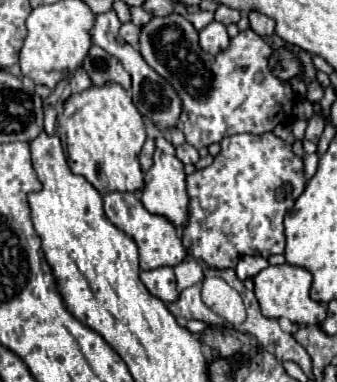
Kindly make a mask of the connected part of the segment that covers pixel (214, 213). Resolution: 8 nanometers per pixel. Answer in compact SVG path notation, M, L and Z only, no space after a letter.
M272 132L254 136L254 134L236 134L220 142L220 152L214 162L186 176L188 192L188 222L180 228L180 238L186 250L204 260L210 268L236 268L238 258L252 254L268 258L272 254L284 254L286 234L284 218L292 210L298 196L304 192L304 166L302 158L292 152L292 144L276 138Z

